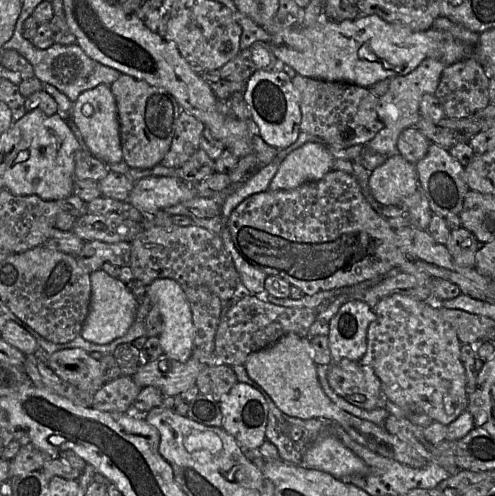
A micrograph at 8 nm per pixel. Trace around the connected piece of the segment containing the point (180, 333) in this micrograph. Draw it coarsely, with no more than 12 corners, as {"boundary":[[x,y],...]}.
{"boundary":[[170,278],[147,286],[159,309],[159,336],[168,357],[193,354],[192,312]]}

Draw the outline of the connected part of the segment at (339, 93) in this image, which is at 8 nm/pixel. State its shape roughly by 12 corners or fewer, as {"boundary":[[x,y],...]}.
{"boundary":[[304,77],[301,131],[337,147],[382,128],[369,88]]}

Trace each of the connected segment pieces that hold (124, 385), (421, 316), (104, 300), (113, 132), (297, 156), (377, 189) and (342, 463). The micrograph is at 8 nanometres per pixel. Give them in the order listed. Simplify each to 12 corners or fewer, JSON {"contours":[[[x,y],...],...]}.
{"contours":[[[131,376],[105,383],[92,408],[127,413],[141,388]],[[434,302],[374,308],[361,363],[386,398],[449,425],[467,410],[455,330]],[[102,269],[89,275],[80,336],[105,345],[135,322],[138,302]],[[110,85],[82,92],[71,118],[92,155],[123,161]],[[306,142],[280,164],[269,190],[321,179],[335,158]],[[399,153],[370,174],[383,206],[398,206],[418,189],[415,165]],[[332,433],[307,449],[300,465],[337,479],[369,473]]]}

